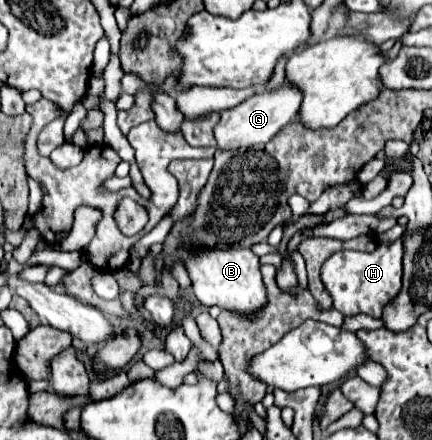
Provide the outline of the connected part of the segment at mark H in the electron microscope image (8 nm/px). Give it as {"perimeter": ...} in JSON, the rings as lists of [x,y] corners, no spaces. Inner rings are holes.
{"perimeter":[[[402,238],[380,244],[374,252],[340,250],[332,254],[322,266],[322,282],[334,298],[334,308],[344,316],[368,314],[372,318],[382,316],[382,308],[400,292],[402,286]]]}

